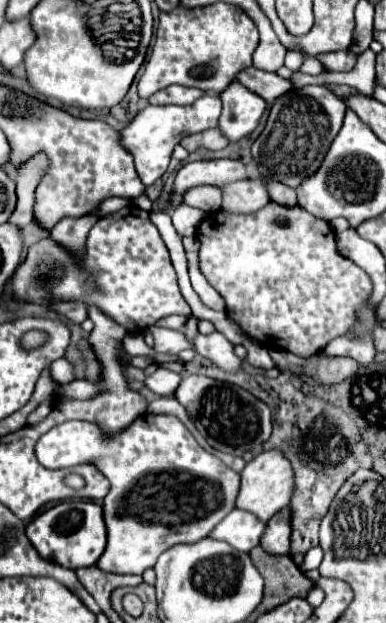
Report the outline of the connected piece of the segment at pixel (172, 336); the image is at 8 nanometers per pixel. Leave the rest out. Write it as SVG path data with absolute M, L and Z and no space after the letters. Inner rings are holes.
M150 327L150 331L154 335L154 351L160 351L160 353L180 353L182 349L190 347L190 343L186 341L186 337L180 331L158 329L158 327Z

